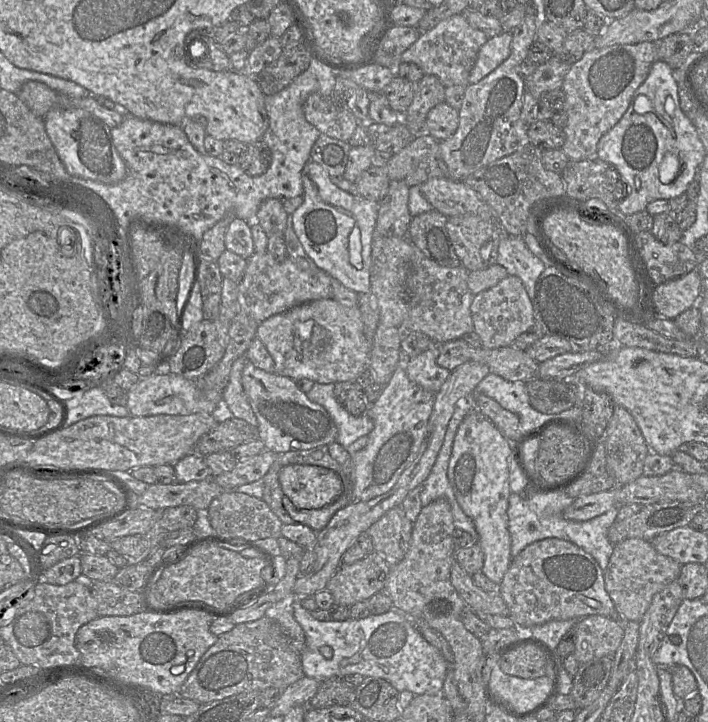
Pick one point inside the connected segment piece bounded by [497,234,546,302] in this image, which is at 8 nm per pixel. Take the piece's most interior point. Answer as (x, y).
(513, 254)

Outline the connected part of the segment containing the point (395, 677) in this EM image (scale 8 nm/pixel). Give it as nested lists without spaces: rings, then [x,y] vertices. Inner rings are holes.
[[[295,594],[295,601],[293,603],[294,617],[301,625],[306,638],[306,647],[301,653],[302,669],[306,676],[322,682],[332,677],[361,674],[364,677],[372,676],[385,679],[399,692],[408,690],[414,695],[442,694],[449,664],[439,649],[425,640],[408,616],[392,608],[386,613],[380,615],[370,614],[363,619],[320,621],[315,619],[311,613],[301,605],[301,600],[307,597],[309,596],[299,596]],[[322,646],[332,648],[333,655],[331,658],[327,659],[320,653],[320,647]]]

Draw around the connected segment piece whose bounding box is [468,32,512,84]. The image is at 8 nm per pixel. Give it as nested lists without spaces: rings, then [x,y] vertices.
[[[503,32],[489,38],[478,52],[469,75],[469,84],[479,82],[503,63],[511,53],[511,43],[511,32]]]

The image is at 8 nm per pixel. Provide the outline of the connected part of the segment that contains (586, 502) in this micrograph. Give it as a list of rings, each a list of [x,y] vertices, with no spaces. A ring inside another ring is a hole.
[[[619,486],[598,493],[575,498],[563,512],[563,517],[572,521],[588,521],[618,506]]]

